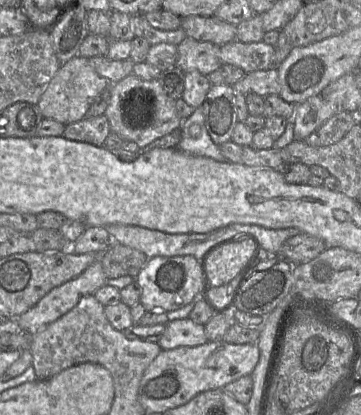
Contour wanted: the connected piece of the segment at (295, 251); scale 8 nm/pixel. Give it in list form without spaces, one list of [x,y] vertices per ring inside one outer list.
[[[300,232],[283,243],[278,256],[292,265],[297,265],[313,260],[326,248],[321,239]]]

